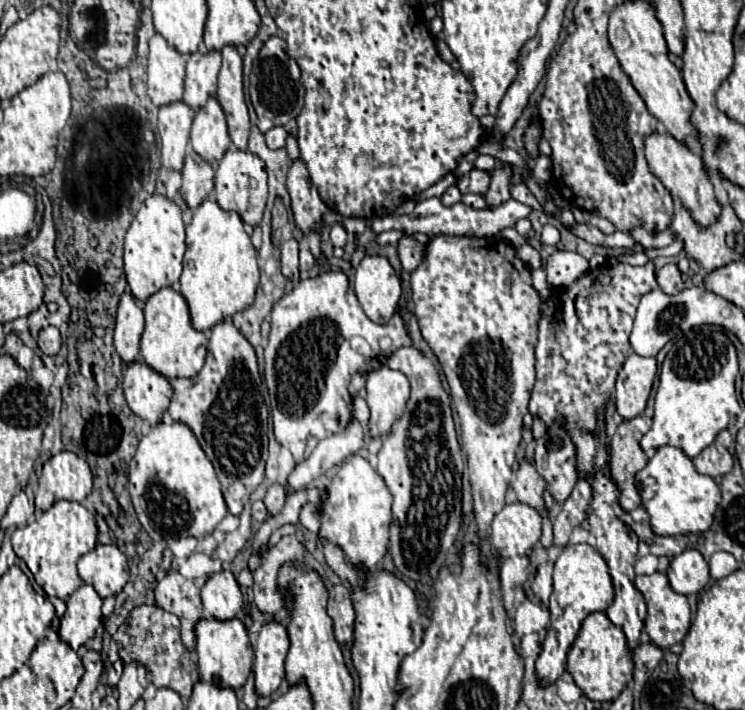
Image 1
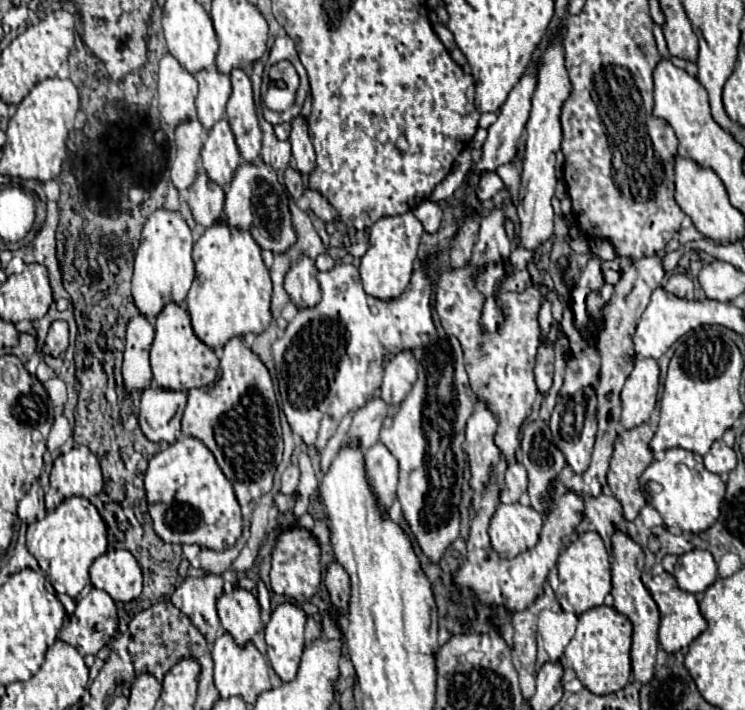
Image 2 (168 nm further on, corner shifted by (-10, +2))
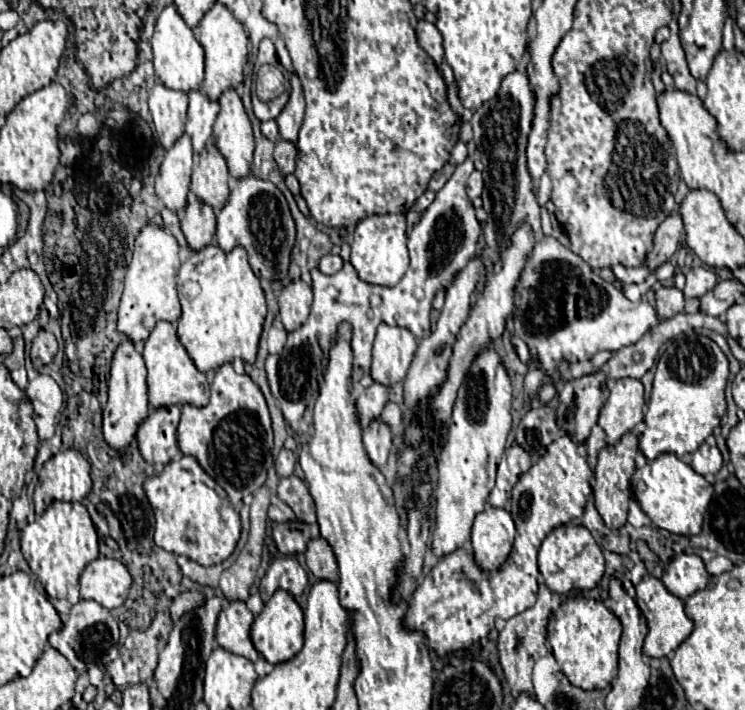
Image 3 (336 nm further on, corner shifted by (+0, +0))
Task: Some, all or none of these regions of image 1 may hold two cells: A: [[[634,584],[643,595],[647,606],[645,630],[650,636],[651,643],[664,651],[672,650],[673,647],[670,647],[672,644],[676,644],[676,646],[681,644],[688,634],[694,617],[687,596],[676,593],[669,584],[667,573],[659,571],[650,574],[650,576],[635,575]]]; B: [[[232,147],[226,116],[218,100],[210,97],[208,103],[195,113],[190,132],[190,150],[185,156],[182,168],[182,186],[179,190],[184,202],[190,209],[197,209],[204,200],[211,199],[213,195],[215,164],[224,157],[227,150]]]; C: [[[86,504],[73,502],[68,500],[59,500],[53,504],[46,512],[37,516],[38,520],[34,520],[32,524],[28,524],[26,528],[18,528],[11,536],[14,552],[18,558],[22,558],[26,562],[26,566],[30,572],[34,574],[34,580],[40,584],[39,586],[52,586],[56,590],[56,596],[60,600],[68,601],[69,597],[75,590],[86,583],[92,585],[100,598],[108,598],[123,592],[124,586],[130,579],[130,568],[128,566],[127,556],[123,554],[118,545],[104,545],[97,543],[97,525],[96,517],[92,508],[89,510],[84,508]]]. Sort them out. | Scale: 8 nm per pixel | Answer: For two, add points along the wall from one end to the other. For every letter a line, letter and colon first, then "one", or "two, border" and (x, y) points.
A: one
B: two, border (190, 150), (194, 150), (208, 164), (213, 166)
C: two, border (97, 543), (76, 562), (76, 571), (83, 582)

